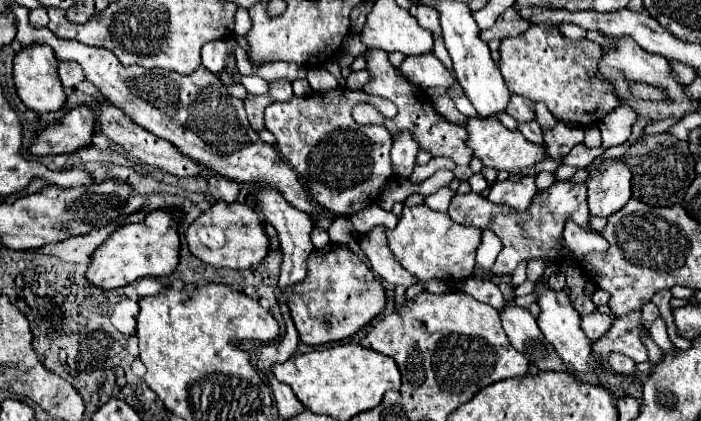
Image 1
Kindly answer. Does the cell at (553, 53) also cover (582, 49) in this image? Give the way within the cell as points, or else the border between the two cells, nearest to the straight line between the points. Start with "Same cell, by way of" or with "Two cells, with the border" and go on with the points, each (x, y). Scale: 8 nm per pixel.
Same cell, by way of (567, 48)

